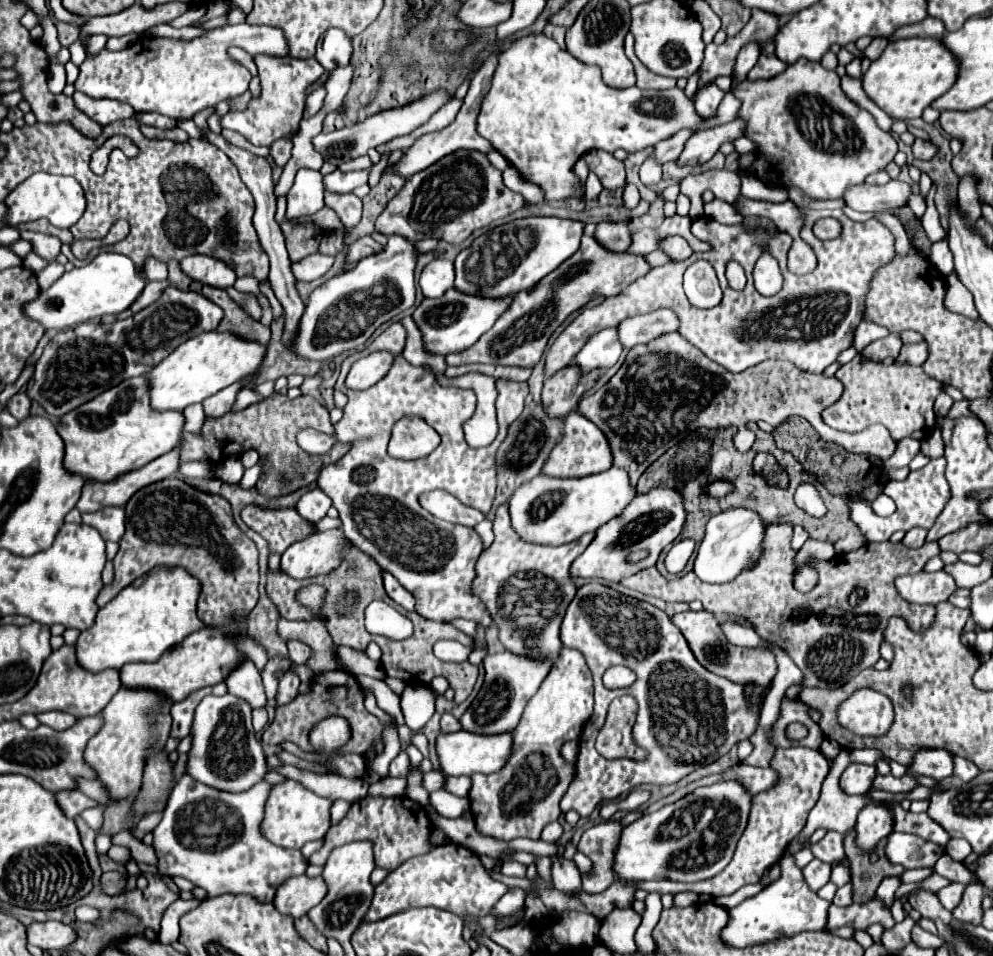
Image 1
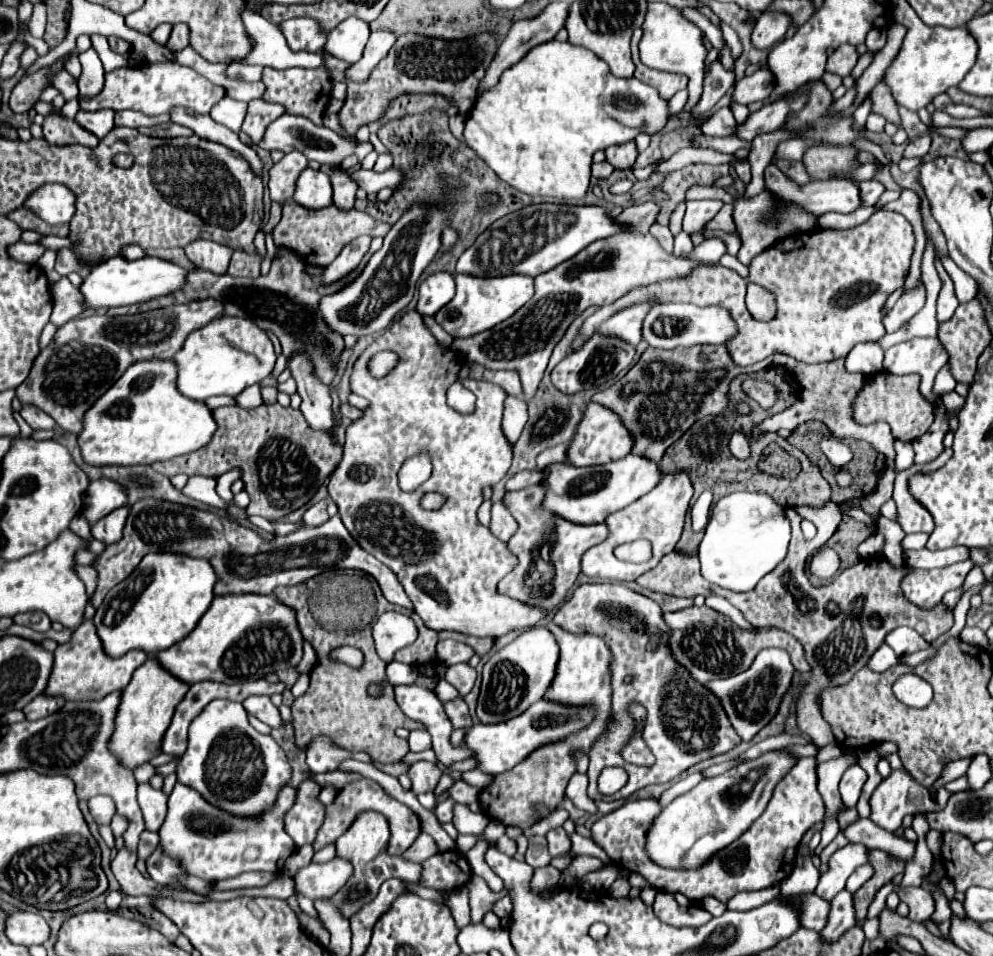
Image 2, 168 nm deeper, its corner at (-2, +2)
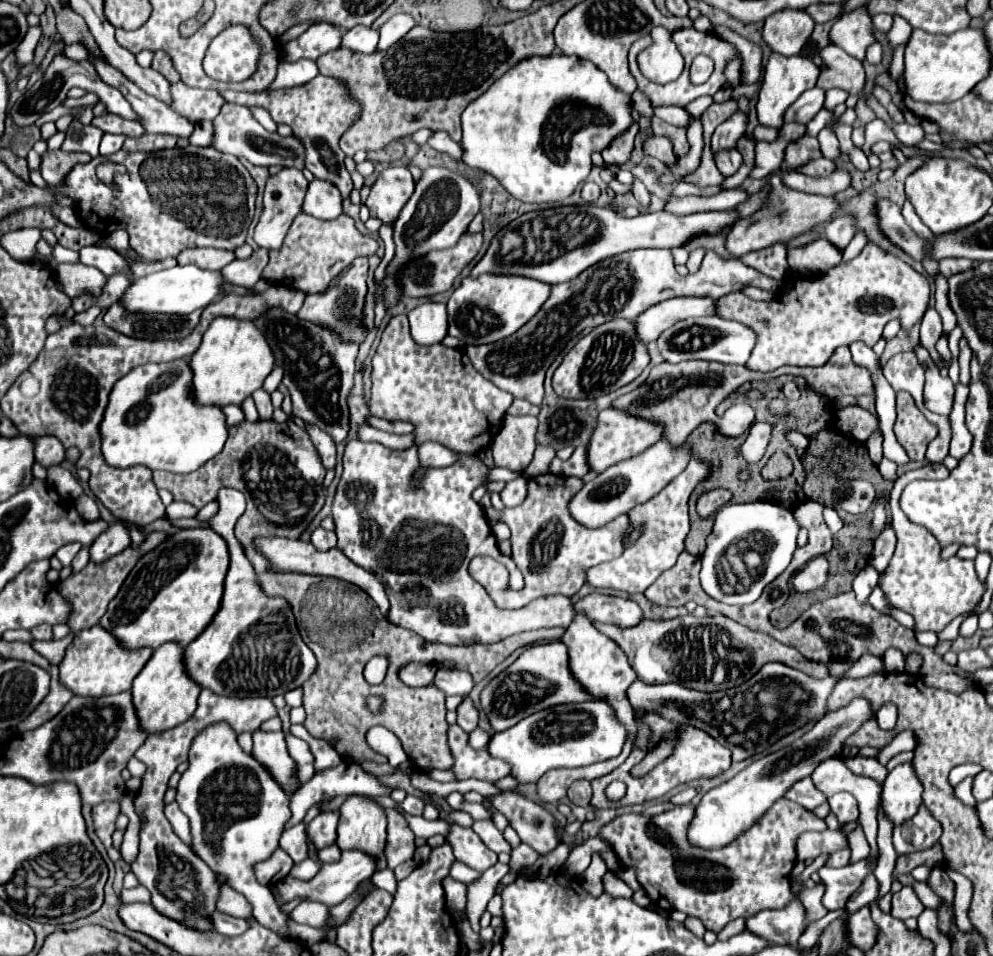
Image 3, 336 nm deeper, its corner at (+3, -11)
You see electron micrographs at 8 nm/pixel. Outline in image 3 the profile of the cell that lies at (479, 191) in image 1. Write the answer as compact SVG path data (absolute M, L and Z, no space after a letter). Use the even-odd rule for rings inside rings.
M299 213L293 225L287 231L287 237L277 251L269 251L269 265L263 271L263 279L281 281L287 287L299 289L303 293L319 293L349 265L361 255L373 255L377 251L377 241L369 235L359 233L355 221L349 215L339 215L331 221L321 221L311 215Z

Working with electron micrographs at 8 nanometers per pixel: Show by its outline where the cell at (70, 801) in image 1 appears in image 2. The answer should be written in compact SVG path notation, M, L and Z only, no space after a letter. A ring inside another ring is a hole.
M94 796L88 800L88 808L96 820L96 824L110 824L114 812L116 812L116 806L114 806L114 800L110 796Z

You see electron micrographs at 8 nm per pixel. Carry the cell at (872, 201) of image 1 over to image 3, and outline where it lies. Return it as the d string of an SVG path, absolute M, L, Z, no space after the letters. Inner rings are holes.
M771 177L771 191L767 193L767 201L759 211L755 211L749 217L741 217L727 235L727 251L731 257L741 257L743 253L757 251L771 247L775 243L787 243L793 237L811 231L815 225L829 221L839 211L839 201L831 195L815 195L815 193L803 193L787 187L779 177Z

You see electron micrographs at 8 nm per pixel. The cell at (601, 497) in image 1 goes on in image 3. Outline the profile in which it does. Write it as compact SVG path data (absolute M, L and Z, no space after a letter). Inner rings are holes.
M659 441L647 451L643 451L637 457L625 459L601 475L597 475L593 481L585 483L569 501L569 513L571 517L581 523L583 527L597 529L603 527L607 521L613 521L619 515L629 513L635 505L645 503L653 495L657 495L663 487L667 487L689 463L691 455L687 447L671 447L667 441Z

